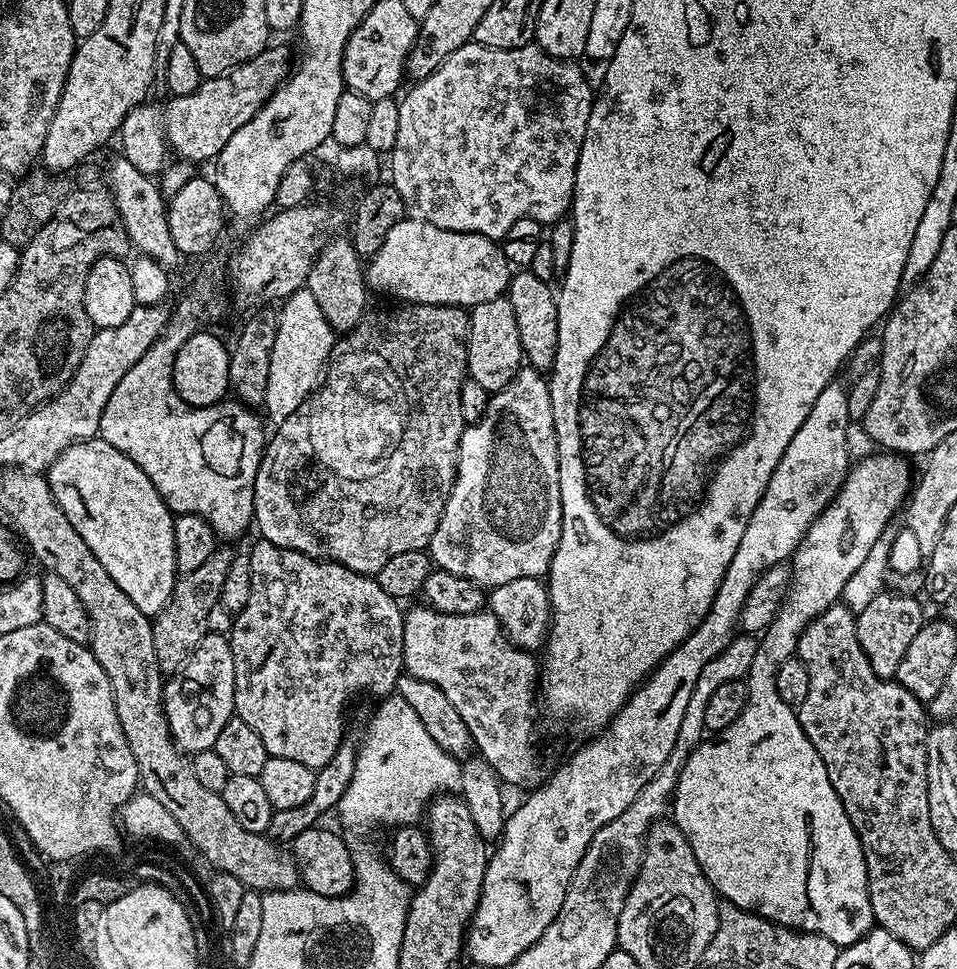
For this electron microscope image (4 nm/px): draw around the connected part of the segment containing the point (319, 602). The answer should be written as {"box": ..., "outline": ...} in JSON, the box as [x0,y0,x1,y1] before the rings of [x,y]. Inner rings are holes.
{"box":[230,539,404,770],"outline":[[[257,539],[257,544],[250,551],[250,563],[252,565],[252,589],[250,590],[250,602],[242,611],[235,613],[230,639],[232,642],[232,653],[234,654],[234,698],[236,699],[235,715],[258,738],[262,738],[262,746],[266,746],[269,756],[278,758],[290,758],[290,762],[302,762],[302,766],[310,766],[314,770],[323,770],[328,765],[330,758],[342,746],[340,740],[344,736],[344,707],[348,704],[351,696],[356,696],[359,692],[369,692],[375,698],[391,696],[397,691],[397,684],[404,672],[404,617],[401,605],[371,575],[361,574],[348,568],[346,565],[307,556],[301,552],[295,552],[289,548],[279,548],[268,540]]]}

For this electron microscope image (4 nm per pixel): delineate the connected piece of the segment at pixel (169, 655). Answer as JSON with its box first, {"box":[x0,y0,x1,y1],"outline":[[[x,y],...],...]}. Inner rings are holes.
{"box":[152,548,232,674],"outline":[[[218,548],[214,553],[192,572],[177,577],[172,597],[166,602],[161,612],[152,620],[154,654],[161,673],[175,674],[188,660],[188,655],[196,649],[198,642],[208,633],[207,618],[210,608],[218,603],[222,594],[226,572],[232,564],[231,551]]]}

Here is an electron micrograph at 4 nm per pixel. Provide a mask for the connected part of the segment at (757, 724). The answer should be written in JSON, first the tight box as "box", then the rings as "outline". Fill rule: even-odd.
{"box":[670,450,910,946],"outline":[[[884,450],[879,453],[881,456],[868,456],[865,460],[860,460],[851,465],[848,469],[848,476],[844,479],[844,484],[836,492],[832,503],[817,516],[808,532],[800,539],[796,551],[790,557],[790,583],[786,588],[786,595],[783,597],[779,612],[772,620],[772,625],[764,629],[756,645],[754,662],[748,668],[746,683],[748,685],[748,701],[738,714],[738,718],[726,730],[715,733],[711,738],[701,740],[700,745],[695,748],[684,760],[680,767],[680,780],[676,784],[676,790],[670,800],[670,820],[671,823],[682,830],[686,842],[694,850],[694,858],[698,858],[698,866],[702,866],[702,874],[716,889],[717,893],[723,899],[739,908],[746,908],[749,912],[754,912],[762,916],[767,916],[769,920],[774,920],[785,928],[795,928],[802,932],[817,932],[819,936],[830,938],[838,946],[847,946],[858,942],[867,932],[872,931],[874,927],[874,917],[872,914],[872,903],[868,893],[868,871],[864,861],[864,851],[860,845],[858,834],[850,822],[850,818],[844,813],[842,802],[830,782],[830,774],[826,774],[826,766],[822,758],[818,758],[818,750],[806,738],[806,734],[800,725],[800,718],[797,709],[793,705],[782,702],[782,694],[776,693],[778,688],[778,670],[780,664],[786,662],[791,656],[796,655],[796,643],[800,641],[801,634],[804,633],[804,627],[816,616],[821,616],[830,605],[837,603],[843,594],[843,587],[849,581],[850,576],[858,570],[858,566],[866,561],[866,556],[870,553],[870,548],[877,542],[879,535],[890,528],[892,515],[896,511],[901,511],[902,505],[910,496],[910,480],[908,484],[908,464],[903,455],[893,454],[891,451]]]}

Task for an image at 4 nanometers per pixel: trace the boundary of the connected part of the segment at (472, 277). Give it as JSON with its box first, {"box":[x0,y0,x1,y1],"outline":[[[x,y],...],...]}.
{"box":[366,218,510,306],"outline":[[[411,218],[390,229],[382,250],[366,264],[366,284],[373,293],[389,292],[410,304],[475,306],[504,296],[509,279],[510,265],[497,241],[477,232],[455,232]]]}

